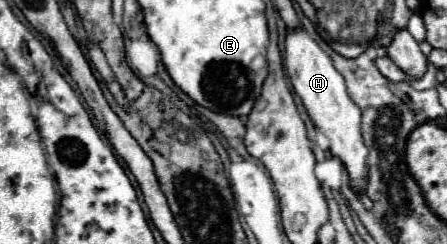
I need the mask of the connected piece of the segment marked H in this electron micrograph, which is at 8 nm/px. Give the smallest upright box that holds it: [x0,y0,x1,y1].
[285,29,367,195]

